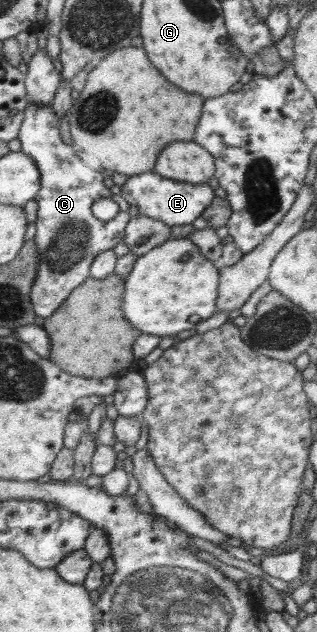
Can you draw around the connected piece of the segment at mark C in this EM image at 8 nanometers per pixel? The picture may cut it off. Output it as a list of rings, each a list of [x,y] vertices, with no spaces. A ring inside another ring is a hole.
[[[29,101],[18,133],[21,152],[37,164],[40,173],[41,187],[35,196],[38,206],[33,239],[40,263],[37,264],[30,302],[36,315],[43,318],[53,315],[53,311],[90,277],[90,267],[97,255],[124,241],[125,228],[130,220],[127,212],[130,205],[120,193],[114,195],[103,184],[105,175],[87,167],[74,154],[72,145],[62,141],[60,123],[51,102],[37,104]],[[101,197],[112,198],[119,206],[119,213],[111,221],[101,221],[93,215],[93,202]]]

